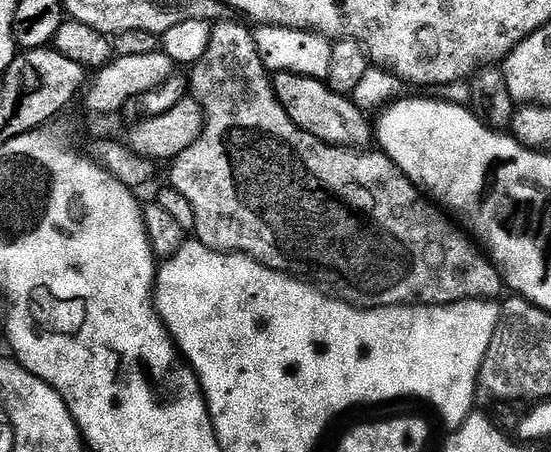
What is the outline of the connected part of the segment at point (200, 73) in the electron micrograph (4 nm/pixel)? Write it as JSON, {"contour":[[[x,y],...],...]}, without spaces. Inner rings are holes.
{"contour":[[[214,23],[206,53],[192,65],[190,72],[193,73],[188,73],[187,76],[192,99],[201,105],[201,110],[205,113],[205,128],[199,134],[199,138],[191,146],[187,146],[187,150],[183,150],[183,154],[172,160],[170,168],[173,169],[169,172],[168,183],[175,190],[179,190],[183,198],[187,198],[187,203],[195,214],[195,226],[192,229],[195,238],[213,252],[237,252],[241,256],[250,256],[252,260],[259,261],[271,270],[287,272],[290,276],[296,276],[336,296],[339,300],[346,300],[347,303],[362,308],[390,308],[400,304],[454,304],[464,300],[496,301],[497,295],[503,292],[503,281],[493,261],[440,207],[434,206],[428,199],[420,198],[421,200],[414,202],[413,209],[409,209],[408,194],[393,192],[388,178],[385,177],[387,157],[384,152],[338,148],[299,130],[299,126],[295,126],[291,118],[287,118],[283,106],[279,106],[279,98],[275,98],[273,82],[267,75],[261,55],[257,53],[254,33],[248,32],[244,28],[246,25],[241,24]]]}

